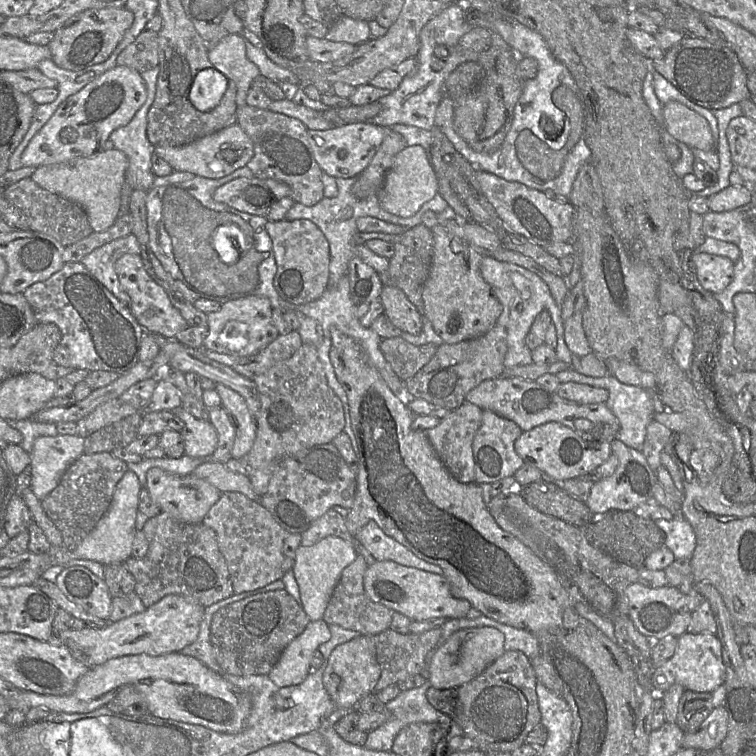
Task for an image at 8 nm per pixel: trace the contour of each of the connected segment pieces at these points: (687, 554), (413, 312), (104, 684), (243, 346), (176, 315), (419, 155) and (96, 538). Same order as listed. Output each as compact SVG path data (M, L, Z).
M683 517L658 519L655 522L665 533L664 545L674 554L675 559L691 559L696 547L696 537L691 524Z
M383 286L379 299L383 304L384 314L394 326L412 335L422 332L422 317L401 289Z
M180 652L159 656L139 654L113 658L91 667L67 695L22 691L21 701L29 709L46 707L52 712L87 713L106 706L126 686L132 686L144 695L148 712L154 716L200 725L226 734L242 731L252 707L249 694L207 668L198 659Z
M254 294L224 303L217 312L208 313L208 335L203 349L238 356L257 354L280 336L273 325L272 313L270 300Z
M124 254L115 263L119 283L131 299L130 310L137 322L147 333L159 335L165 339L175 336L189 327L180 311L173 306L165 289L146 271L143 260L138 254Z
M419 145L407 146L399 152L387 171L382 187L377 193L381 207L402 218L413 216L420 207L438 194L438 177L425 149Z
M127 470L117 483L107 512L95 528L73 551L74 559L98 562L104 566L125 563L132 556L132 545L136 534L135 521L138 513L141 485L135 473Z

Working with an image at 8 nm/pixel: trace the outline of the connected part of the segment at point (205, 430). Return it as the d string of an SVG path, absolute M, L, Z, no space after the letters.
M182 407L172 411L185 424L180 432L183 436L185 454L194 458L209 458L218 445L218 434L208 420L198 420Z

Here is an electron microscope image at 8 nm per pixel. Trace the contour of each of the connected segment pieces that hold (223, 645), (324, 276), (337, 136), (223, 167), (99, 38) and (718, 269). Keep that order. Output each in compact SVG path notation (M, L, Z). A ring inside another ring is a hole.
M285 589L256 594L233 602L212 616L210 642L222 670L234 676L268 675L286 647L310 623L299 604Z
M308 219L269 220L266 230L272 240L272 252L277 264L274 279L275 288L279 296L292 304L306 304L319 299L328 287L330 276L330 247L323 232Z
M355 122L334 126L328 130L308 130L308 140L314 157L323 172L335 178L357 177L371 162L381 145L386 130L371 122Z
M235 123L183 146L154 146L154 154L168 162L173 171L219 179L246 166L254 155L254 148L250 137Z
M109 7L101 9L89 9L68 19L54 32L53 40L48 44L51 51L51 59L60 68L79 72L86 68L106 61L125 33L130 29L134 21L134 14L126 7Z
M696 251L692 262L699 284L712 294L722 292L733 280L735 262L725 256Z

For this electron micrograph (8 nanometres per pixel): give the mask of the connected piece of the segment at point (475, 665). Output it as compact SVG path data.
M491 627L463 629L453 633L429 660L422 674L430 688L451 693L472 684L498 657L505 653L504 635Z

